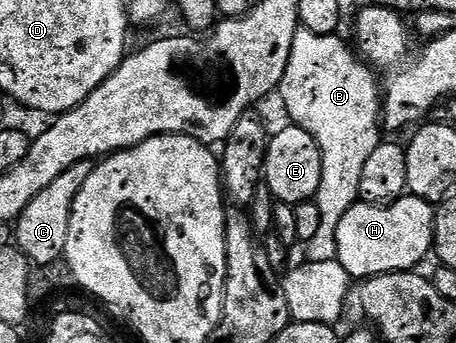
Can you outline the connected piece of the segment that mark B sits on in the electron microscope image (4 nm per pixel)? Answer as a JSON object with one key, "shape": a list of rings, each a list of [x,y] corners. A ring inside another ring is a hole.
{"shape":[[[301,27],[296,30],[294,44],[290,44],[290,60],[286,60],[286,72],[278,87],[280,102],[289,114],[293,125],[303,128],[314,136],[322,152],[322,184],[316,193],[315,201],[321,213],[321,223],[312,240],[305,243],[305,259],[309,262],[328,262],[337,259],[337,228],[342,216],[359,201],[363,165],[370,152],[382,141],[382,88],[377,73],[340,38],[341,35],[319,34]]]}

